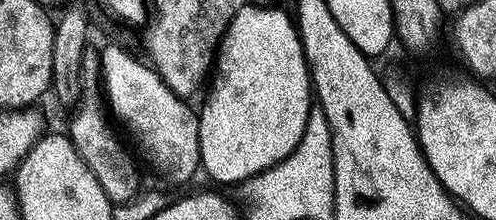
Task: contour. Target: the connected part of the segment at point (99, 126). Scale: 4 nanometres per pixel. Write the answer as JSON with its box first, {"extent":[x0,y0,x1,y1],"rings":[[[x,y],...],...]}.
{"extent":[66,48,142,204],"rings":[[[88,48],[84,51],[82,60],[84,90],[74,107],[76,115],[73,116],[72,123],[66,127],[66,133],[71,138],[76,151],[82,156],[82,160],[90,168],[90,172],[94,172],[98,184],[102,184],[102,192],[106,192],[109,202],[113,204],[128,202],[142,190],[140,170],[136,167],[135,160],[128,155],[127,148],[120,143],[119,136],[112,131],[113,123],[106,109],[106,95],[102,89],[100,50],[92,49]]]}

